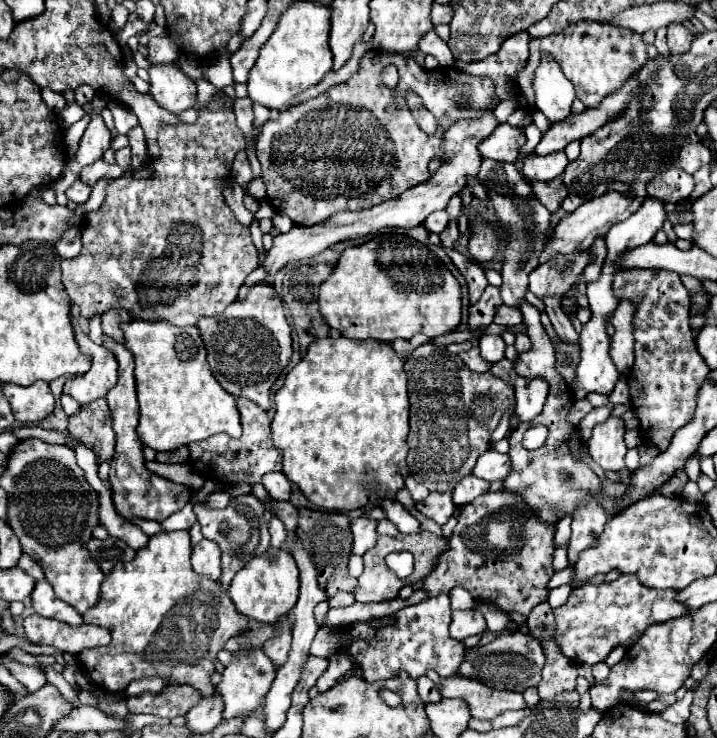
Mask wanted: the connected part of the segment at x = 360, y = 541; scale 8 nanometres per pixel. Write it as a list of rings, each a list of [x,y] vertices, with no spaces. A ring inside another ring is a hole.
[[[365,518],[351,520],[351,534],[353,534],[353,554],[359,556],[365,554],[377,542],[375,520],[365,520]]]

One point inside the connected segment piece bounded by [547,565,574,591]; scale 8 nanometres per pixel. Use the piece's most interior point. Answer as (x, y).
(565, 576)

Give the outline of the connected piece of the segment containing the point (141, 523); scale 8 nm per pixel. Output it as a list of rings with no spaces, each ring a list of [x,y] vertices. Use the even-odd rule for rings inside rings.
[[[131,520],[131,522],[135,522],[147,536],[155,536],[155,534],[163,532],[161,524],[159,522],[153,522],[153,520]]]

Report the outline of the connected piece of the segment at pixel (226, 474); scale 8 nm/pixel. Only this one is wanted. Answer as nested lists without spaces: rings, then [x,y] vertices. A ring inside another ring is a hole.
[[[237,398],[237,408],[241,414],[241,424],[243,424],[241,438],[211,436],[207,440],[189,444],[189,452],[191,452],[189,462],[207,480],[215,480],[221,484],[239,484],[239,482],[257,484],[261,482],[263,474],[281,470],[283,456],[271,440],[271,420],[267,412],[247,398]]]

